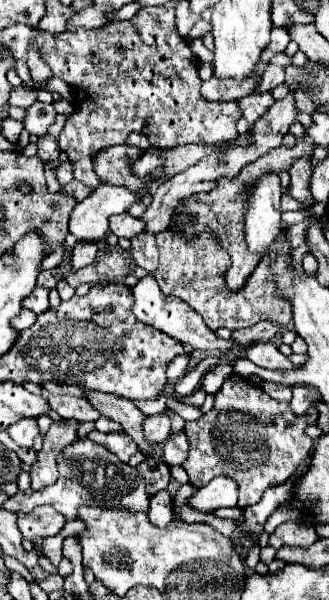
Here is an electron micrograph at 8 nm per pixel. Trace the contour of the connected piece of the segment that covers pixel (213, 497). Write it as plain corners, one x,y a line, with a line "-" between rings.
215,477
191,497
191,507
203,513
213,513
219,507
237,505
237,483
229,477

